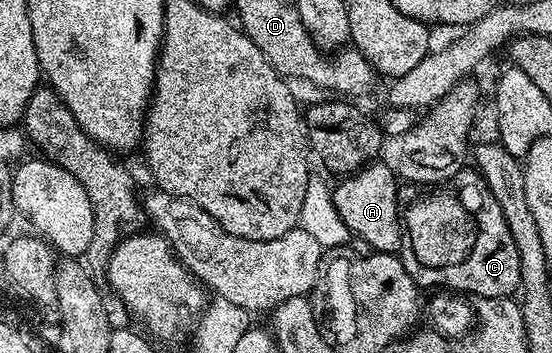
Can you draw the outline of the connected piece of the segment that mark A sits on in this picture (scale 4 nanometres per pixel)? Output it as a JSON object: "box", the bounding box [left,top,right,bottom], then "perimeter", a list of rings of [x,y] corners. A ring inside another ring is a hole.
{"box":[333,161,404,254],"perimeter":[[[372,161],[333,188],[334,204],[341,219],[354,235],[364,237],[379,254],[397,254],[404,242],[402,213],[398,211],[397,174],[383,161]]]}

